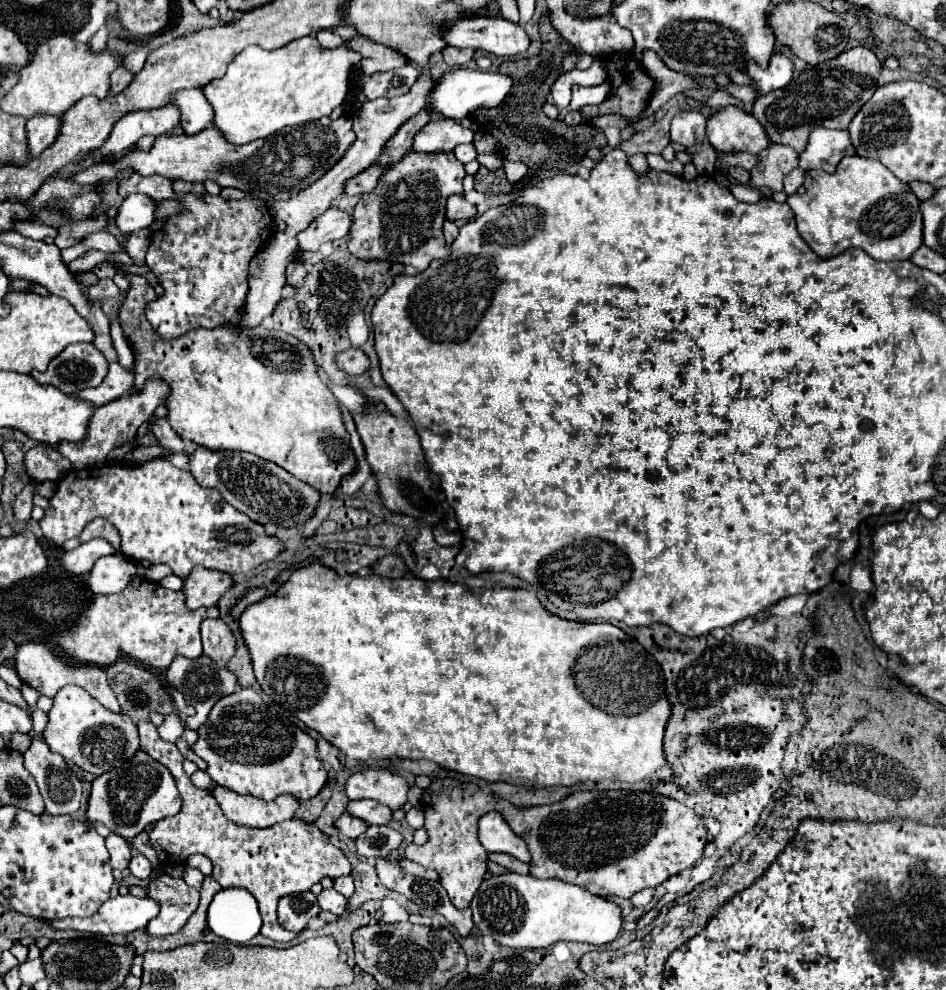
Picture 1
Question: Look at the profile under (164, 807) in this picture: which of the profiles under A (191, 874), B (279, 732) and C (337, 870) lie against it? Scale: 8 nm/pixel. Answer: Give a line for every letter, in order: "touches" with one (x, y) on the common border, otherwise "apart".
A: apart
B: apart
C: touches (173, 781)

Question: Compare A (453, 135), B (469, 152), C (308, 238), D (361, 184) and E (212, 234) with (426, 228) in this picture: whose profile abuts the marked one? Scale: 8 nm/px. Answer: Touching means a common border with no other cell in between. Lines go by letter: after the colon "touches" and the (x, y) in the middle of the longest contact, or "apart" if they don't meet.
A: touches (431, 152)
B: touches (457, 158)
C: touches (350, 223)
D: touches (377, 182)
E: apart

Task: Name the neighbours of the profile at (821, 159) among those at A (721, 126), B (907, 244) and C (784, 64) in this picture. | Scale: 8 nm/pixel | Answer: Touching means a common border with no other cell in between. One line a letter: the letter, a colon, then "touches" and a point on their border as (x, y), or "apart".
A: apart
B: touches (835, 166)
C: apart

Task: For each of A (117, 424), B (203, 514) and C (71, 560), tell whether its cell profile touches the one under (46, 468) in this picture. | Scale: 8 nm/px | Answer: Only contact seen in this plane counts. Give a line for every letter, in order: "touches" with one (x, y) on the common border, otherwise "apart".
A: touches (63, 456)
B: touches (63, 474)
C: apart

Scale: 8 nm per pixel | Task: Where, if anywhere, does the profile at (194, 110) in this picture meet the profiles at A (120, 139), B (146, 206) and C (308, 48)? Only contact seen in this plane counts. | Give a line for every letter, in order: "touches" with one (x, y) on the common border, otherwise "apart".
A: touches (178, 111)
B: apart
C: touches (208, 103)

